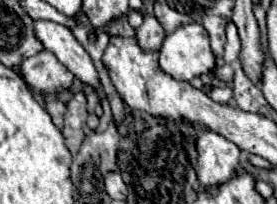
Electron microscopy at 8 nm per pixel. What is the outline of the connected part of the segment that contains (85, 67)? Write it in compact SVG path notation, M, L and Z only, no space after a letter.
M37 19L37 21L33 21L33 31L35 31L35 37L43 43L43 47L49 49L51 53L55 53L55 57L79 81L83 81L91 87L99 85L99 75L93 67L89 53L73 37L69 27L55 23L55 21L47 21L47 19Z

